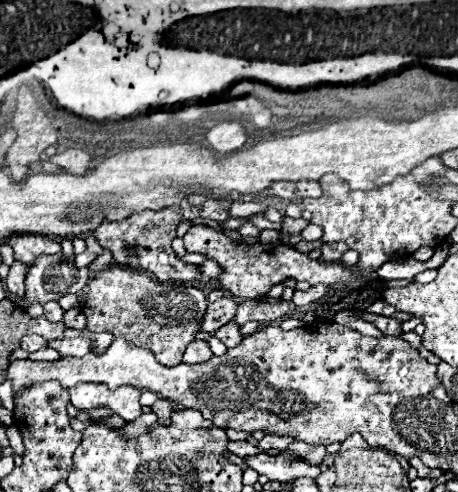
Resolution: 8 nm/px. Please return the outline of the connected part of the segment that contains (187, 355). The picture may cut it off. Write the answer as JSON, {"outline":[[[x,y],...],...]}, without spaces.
{"outline":[[[192,340],[184,352],[184,362],[188,364],[196,364],[196,362],[206,362],[210,360],[214,354],[208,346],[206,340]]]}

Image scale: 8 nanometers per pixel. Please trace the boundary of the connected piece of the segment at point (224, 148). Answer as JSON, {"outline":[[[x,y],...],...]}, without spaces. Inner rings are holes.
{"outline":[[[220,122],[206,134],[206,140],[216,154],[230,154],[244,146],[246,134],[240,122]]]}

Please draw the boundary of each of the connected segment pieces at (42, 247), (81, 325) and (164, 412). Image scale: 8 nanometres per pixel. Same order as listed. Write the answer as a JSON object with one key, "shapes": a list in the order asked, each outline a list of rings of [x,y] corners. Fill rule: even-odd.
{"shapes":[[[[14,236],[8,240],[16,260],[32,266],[42,254],[60,254],[62,246],[46,236]]],[[[74,308],[74,310],[68,310],[64,314],[64,324],[68,328],[74,328],[74,330],[84,330],[86,328],[86,316],[82,314],[80,308]]],[[[158,398],[158,400],[154,402],[154,406],[152,406],[152,412],[158,414],[162,426],[168,426],[168,424],[170,424],[170,416],[172,416],[172,412],[174,412],[174,404],[168,402],[168,400],[164,400],[164,398]]]]}

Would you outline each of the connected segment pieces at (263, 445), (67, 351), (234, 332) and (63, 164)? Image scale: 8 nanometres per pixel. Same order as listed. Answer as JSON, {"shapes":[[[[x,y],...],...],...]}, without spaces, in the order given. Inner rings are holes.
{"shapes":[[[[266,434],[260,442],[258,442],[258,448],[262,450],[262,452],[268,452],[270,448],[274,448],[274,450],[286,450],[290,444],[294,442],[294,438],[290,438],[290,436],[276,436],[276,434]]],[[[78,336],[78,338],[60,338],[60,340],[50,340],[50,348],[56,348],[62,356],[84,356],[86,352],[92,350],[94,340],[88,336]]],[[[230,320],[226,326],[222,326],[218,332],[216,332],[216,336],[228,346],[228,348],[232,348],[232,346],[236,346],[236,344],[240,344],[242,342],[242,332],[240,332],[240,326],[234,322],[234,320]]],[[[66,148],[60,154],[54,154],[50,158],[54,164],[58,164],[64,172],[72,172],[72,174],[84,174],[90,170],[90,162],[92,156],[86,150],[80,148]]]]}

